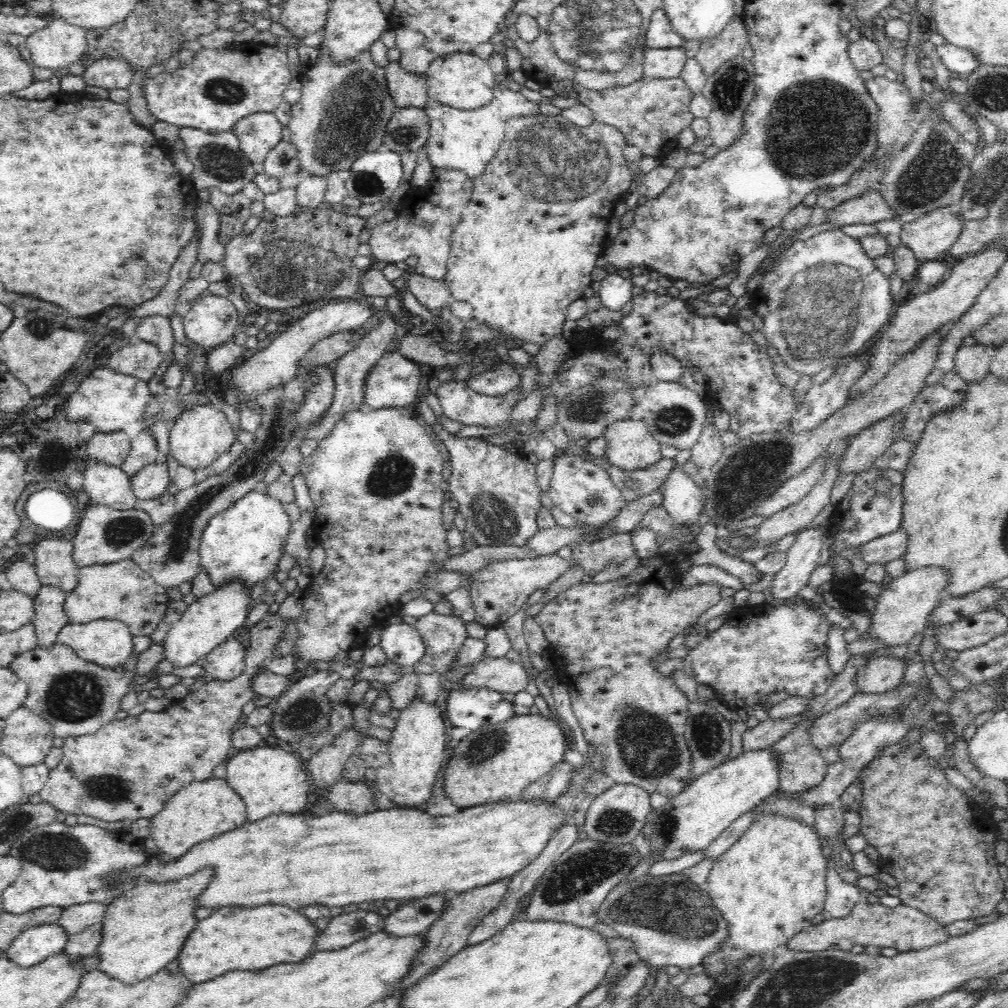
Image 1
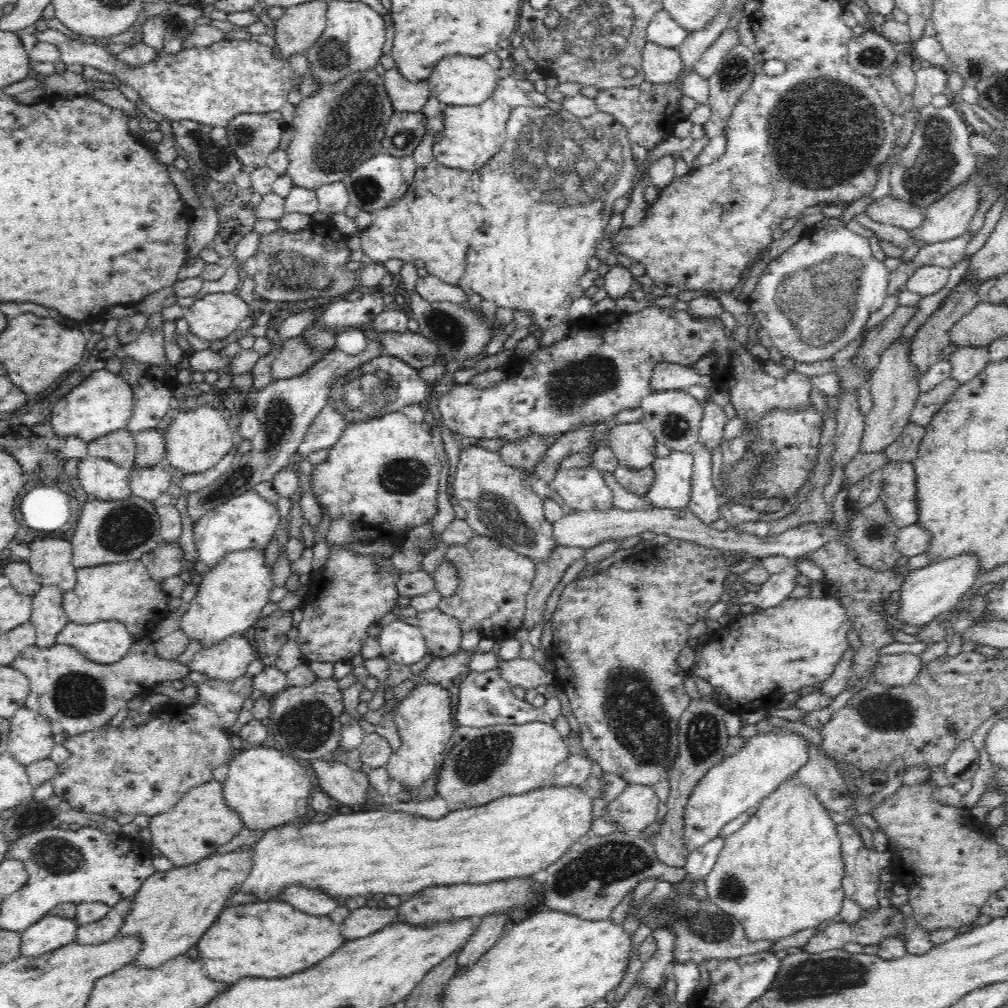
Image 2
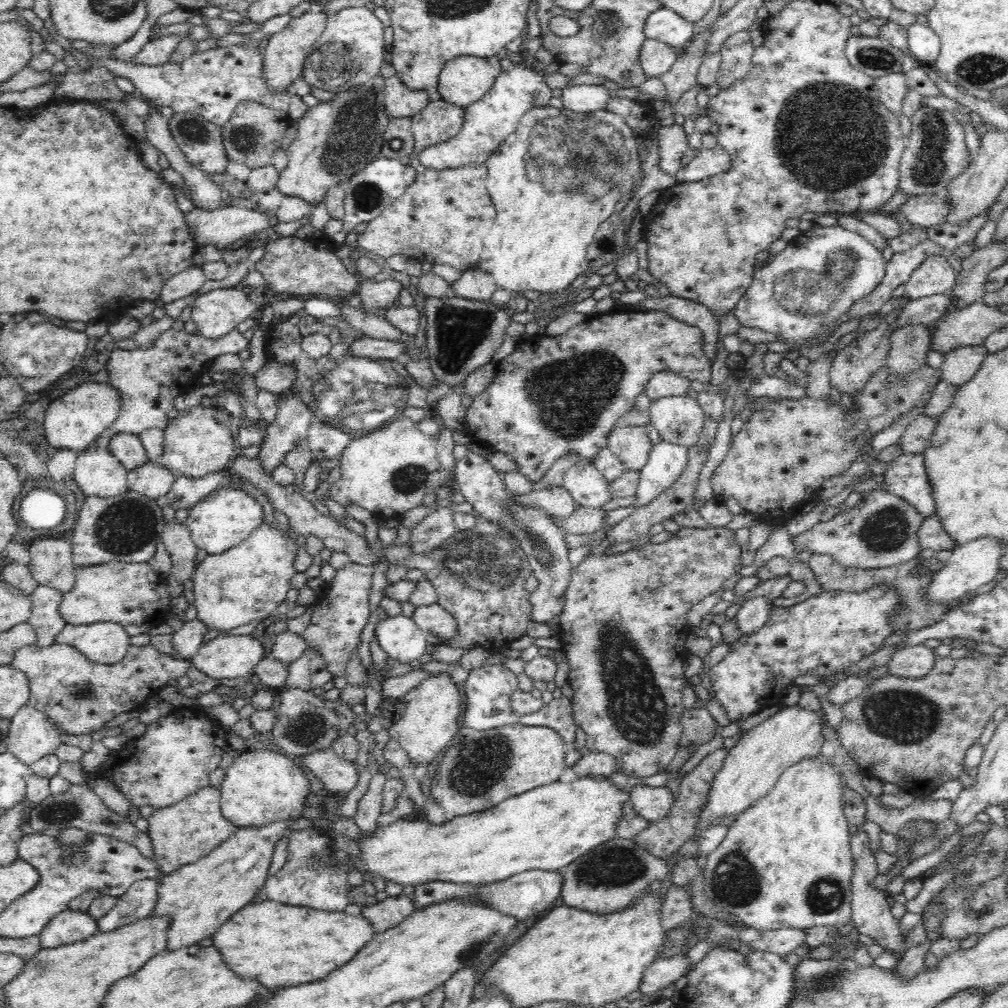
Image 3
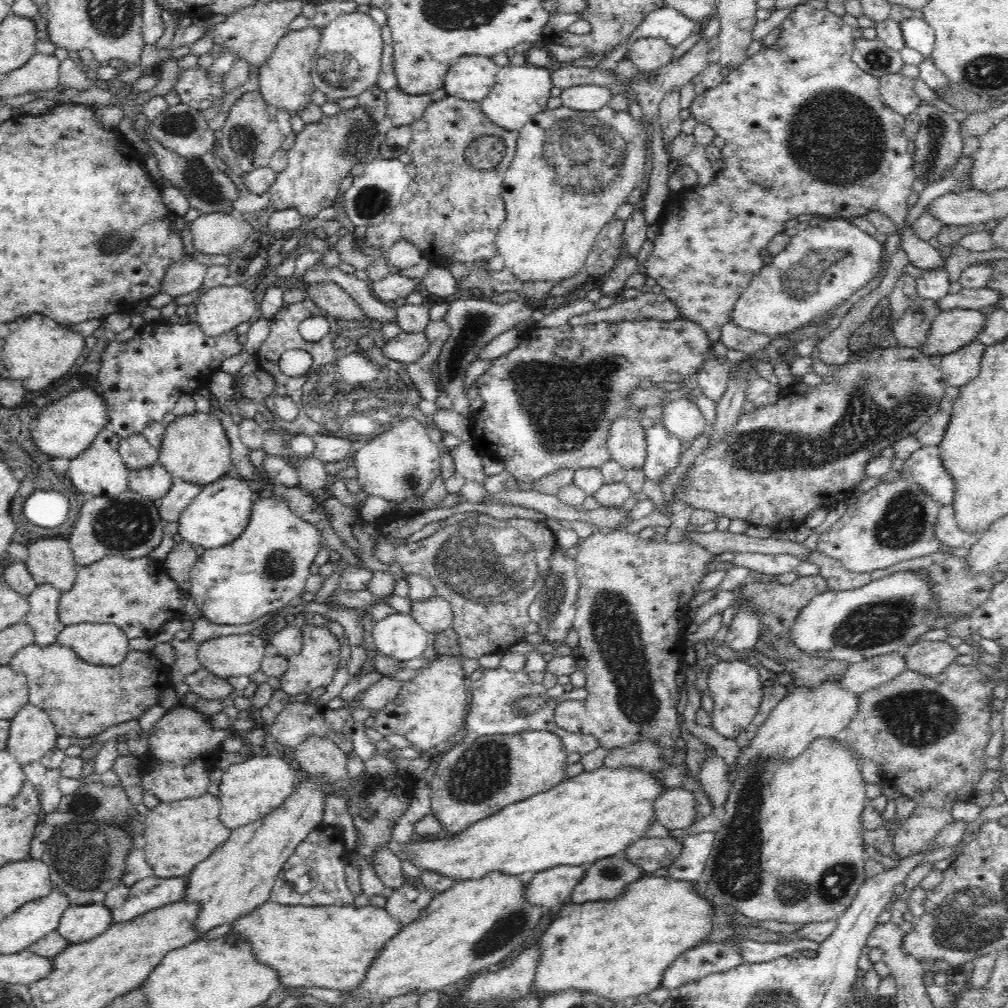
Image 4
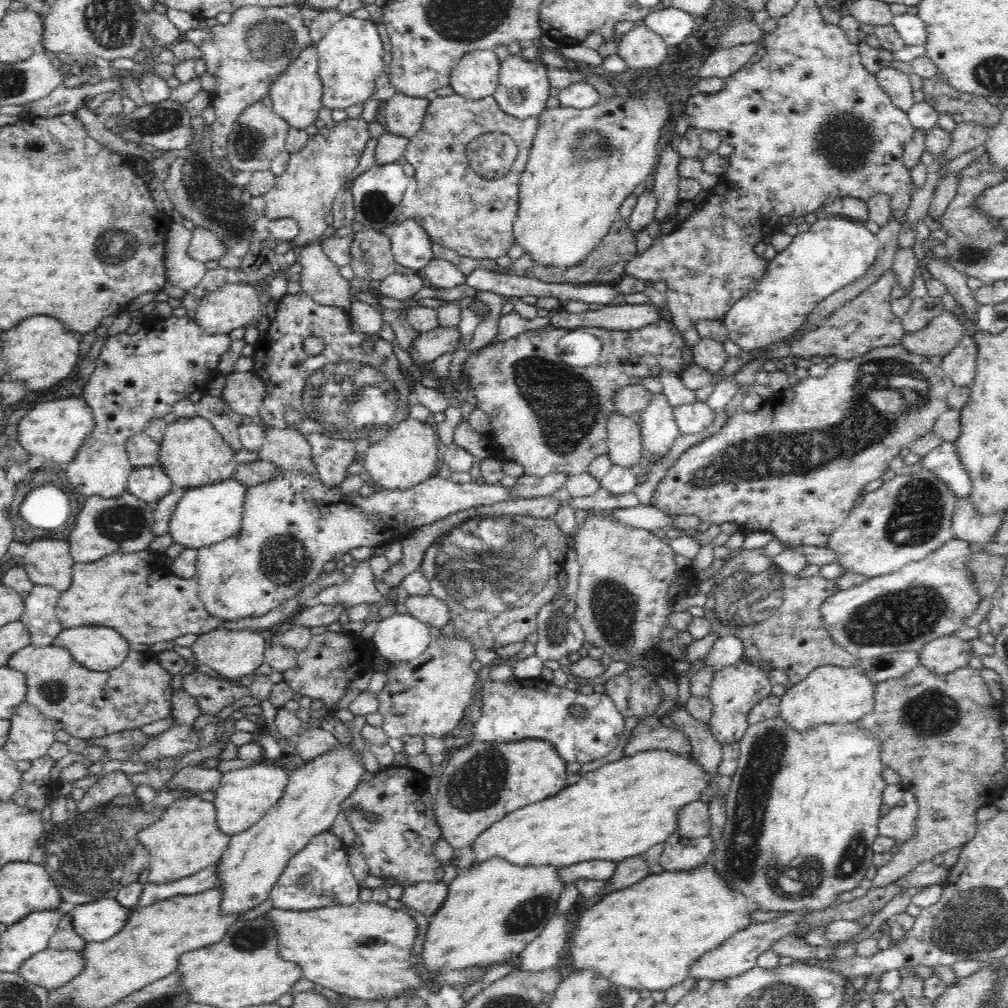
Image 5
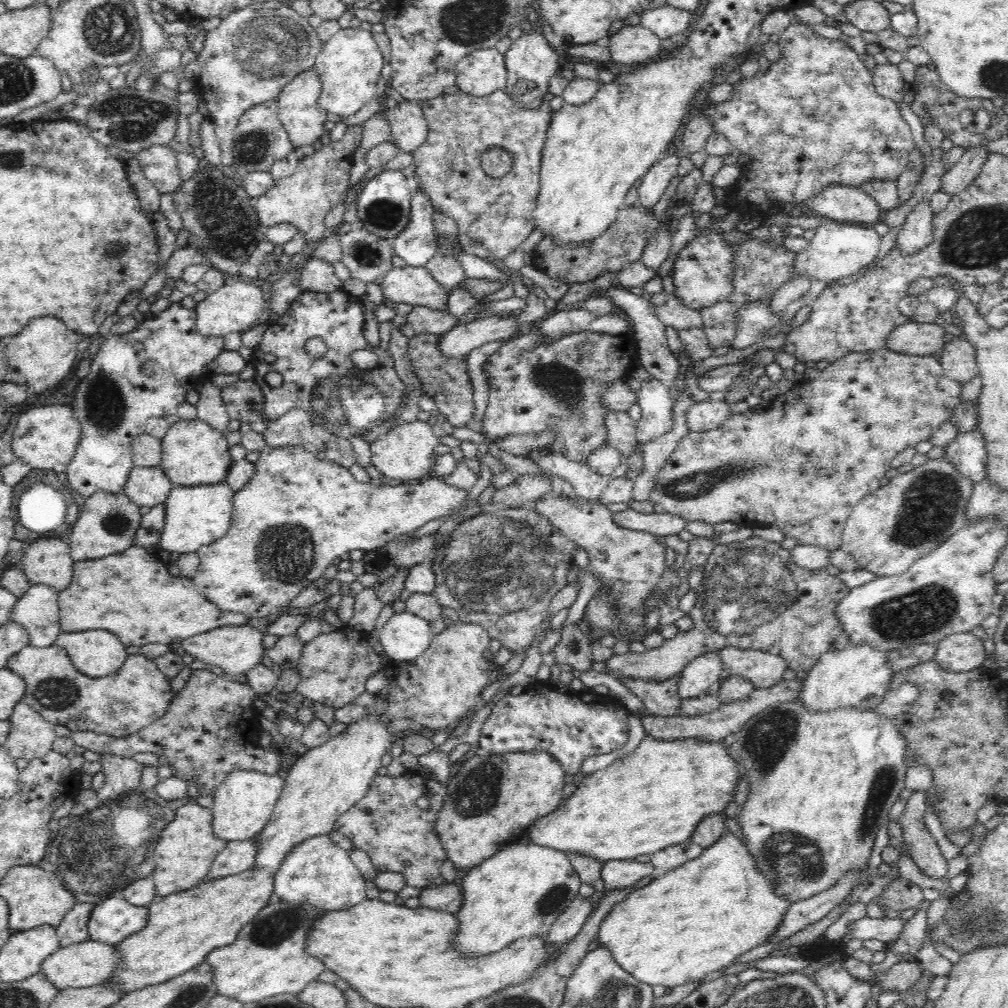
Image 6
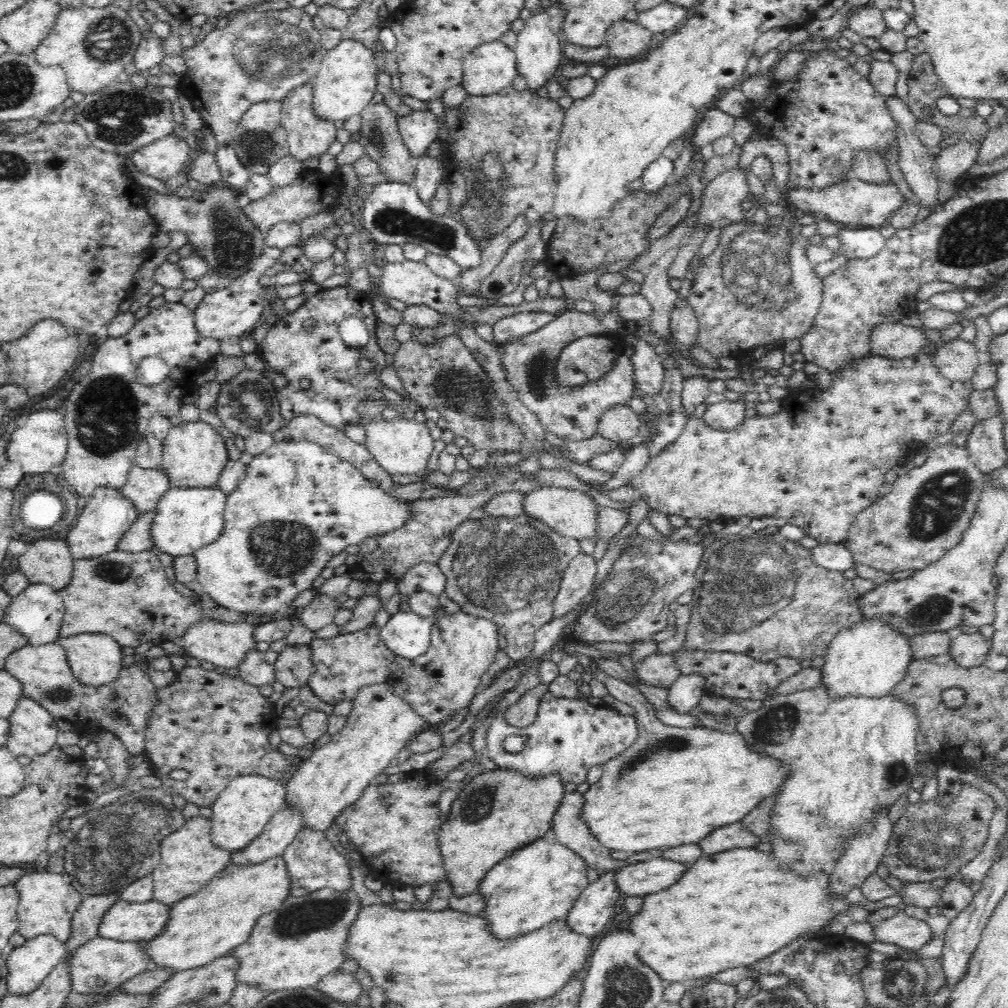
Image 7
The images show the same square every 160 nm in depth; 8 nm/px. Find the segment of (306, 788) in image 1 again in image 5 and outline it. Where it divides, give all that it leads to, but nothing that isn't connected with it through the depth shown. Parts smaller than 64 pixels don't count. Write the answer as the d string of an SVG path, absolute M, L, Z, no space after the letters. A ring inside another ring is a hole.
M258 763L230 770L223 774L213 801L217 813L217 826L230 836L240 834L256 824L283 798L289 775L273 763Z

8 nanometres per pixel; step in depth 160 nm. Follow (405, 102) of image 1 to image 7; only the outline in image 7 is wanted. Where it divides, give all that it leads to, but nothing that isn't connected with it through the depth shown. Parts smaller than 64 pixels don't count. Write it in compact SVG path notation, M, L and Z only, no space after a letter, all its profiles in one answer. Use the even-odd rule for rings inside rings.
M429 110L398 116L398 126L405 145L415 158L424 155L428 146L437 141L437 118Z

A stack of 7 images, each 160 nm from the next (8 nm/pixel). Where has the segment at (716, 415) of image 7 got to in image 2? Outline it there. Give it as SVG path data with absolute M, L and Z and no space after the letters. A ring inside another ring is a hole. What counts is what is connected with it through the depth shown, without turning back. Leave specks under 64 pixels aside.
M678 390L653 391L641 401L640 408L643 412L641 421L646 425L646 428L658 442L662 442L672 451L692 451L698 444L704 404L698 402L694 396Z

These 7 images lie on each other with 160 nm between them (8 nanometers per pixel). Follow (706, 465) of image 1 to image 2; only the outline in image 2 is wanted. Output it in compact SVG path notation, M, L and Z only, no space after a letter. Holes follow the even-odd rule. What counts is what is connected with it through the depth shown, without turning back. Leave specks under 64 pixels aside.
M707 398L704 402L703 419L699 430L699 443L708 451L714 451L721 446L724 438L724 428L729 420L724 415L724 409Z

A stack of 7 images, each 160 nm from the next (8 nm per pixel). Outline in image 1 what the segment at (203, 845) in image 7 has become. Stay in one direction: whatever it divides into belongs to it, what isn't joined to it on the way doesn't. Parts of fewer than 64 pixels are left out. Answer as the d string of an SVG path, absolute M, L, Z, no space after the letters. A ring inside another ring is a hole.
M209 777L203 781L194 781L188 784L188 787L182 788L179 792L176 792L164 806L164 810L158 812L158 815L155 815L151 819L151 838L154 839L158 848L162 851L164 857L170 859L176 859L178 856L184 856L186 850L194 846L194 844L202 844L206 840L210 840L212 836L220 834L220 832L228 832L232 828L238 828L242 826L246 820L247 809L244 806L244 802L238 793L228 784L226 779Z

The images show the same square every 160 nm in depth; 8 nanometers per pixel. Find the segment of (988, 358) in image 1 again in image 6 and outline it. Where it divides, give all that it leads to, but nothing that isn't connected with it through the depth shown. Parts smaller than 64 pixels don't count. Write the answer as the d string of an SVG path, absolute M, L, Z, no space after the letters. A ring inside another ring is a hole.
M964 336L946 343L940 355L942 359L939 362L942 365L944 373L951 380L964 384L979 375L974 346Z

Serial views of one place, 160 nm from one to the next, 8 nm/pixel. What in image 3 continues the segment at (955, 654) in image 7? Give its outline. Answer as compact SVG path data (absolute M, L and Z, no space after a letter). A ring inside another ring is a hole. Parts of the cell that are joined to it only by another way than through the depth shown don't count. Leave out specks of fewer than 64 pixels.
M918 644L894 652L885 667L888 675L920 678L932 670L937 658L932 648Z

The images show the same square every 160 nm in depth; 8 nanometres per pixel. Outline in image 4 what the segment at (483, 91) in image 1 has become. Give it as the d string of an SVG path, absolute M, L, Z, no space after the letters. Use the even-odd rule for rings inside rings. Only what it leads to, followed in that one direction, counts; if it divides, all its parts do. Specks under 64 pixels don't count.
M464 55L450 65L443 88L448 96L480 102L496 84L498 71L488 56Z

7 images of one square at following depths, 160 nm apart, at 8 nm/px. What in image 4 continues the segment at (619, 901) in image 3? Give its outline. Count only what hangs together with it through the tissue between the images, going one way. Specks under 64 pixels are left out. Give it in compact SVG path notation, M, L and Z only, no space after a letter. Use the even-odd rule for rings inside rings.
M620 852L616 856L585 863L583 879L573 888L570 901L576 904L614 900L624 889L648 874Z

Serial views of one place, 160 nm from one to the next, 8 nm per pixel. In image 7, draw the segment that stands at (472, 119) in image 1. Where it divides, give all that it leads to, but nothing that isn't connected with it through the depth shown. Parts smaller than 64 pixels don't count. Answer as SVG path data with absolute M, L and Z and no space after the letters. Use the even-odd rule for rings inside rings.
M555 2L552 6L536 11L532 17L526 20L523 29L517 34L517 42L513 48L516 55L516 68L519 74L526 78L527 90L536 92L538 88L547 86L547 82L556 79L557 73L563 63L563 39L561 36L562 23L565 10Z

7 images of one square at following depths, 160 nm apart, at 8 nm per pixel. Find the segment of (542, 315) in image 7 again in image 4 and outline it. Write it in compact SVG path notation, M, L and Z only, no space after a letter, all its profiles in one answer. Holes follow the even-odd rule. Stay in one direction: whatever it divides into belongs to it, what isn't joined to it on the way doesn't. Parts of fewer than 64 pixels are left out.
M401 331L392 340L386 340L386 345L380 351L386 357L406 365L420 360L430 348L426 333L408 333Z

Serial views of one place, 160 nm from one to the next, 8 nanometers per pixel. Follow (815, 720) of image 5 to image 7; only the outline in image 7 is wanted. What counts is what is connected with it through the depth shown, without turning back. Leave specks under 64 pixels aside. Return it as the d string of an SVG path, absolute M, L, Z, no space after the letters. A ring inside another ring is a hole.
M863 618L862 622L840 631L830 641L825 663L820 668L821 686L827 688L830 698L882 698L891 694L913 661L909 640L910 636L900 634L881 618Z

